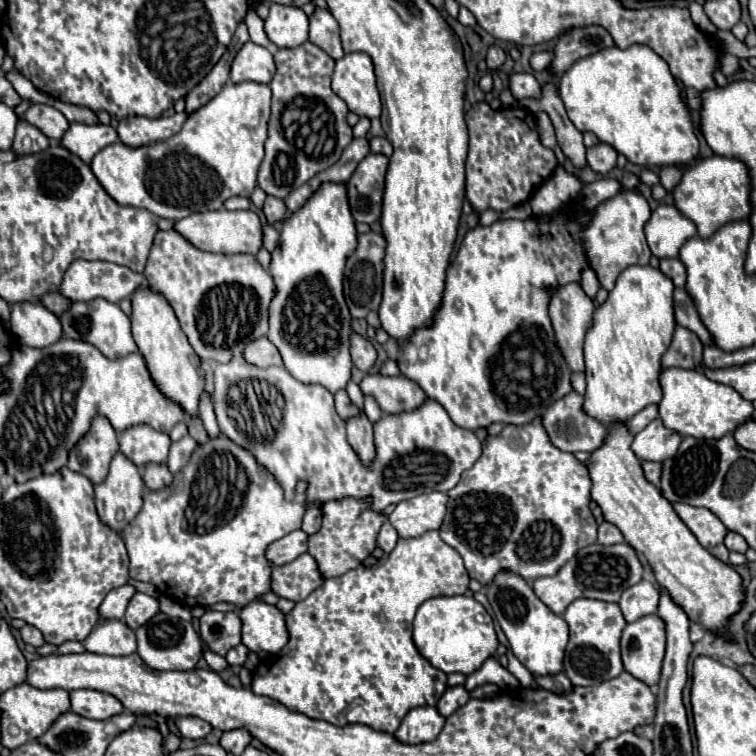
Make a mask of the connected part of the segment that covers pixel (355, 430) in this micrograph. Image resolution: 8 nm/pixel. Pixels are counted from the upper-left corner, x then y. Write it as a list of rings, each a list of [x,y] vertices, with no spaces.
[[[364,413],[346,421],[346,435],[348,435],[348,443],[360,455],[360,459],[364,463],[370,463],[374,459],[376,449],[372,439],[372,423]]]

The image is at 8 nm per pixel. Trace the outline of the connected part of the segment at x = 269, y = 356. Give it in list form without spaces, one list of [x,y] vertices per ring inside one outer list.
[[[260,337],[260,339],[254,339],[254,341],[246,343],[242,355],[250,365],[256,365],[256,367],[282,365],[280,363],[280,353],[276,351],[276,347],[272,347],[272,343],[268,343],[266,337]]]

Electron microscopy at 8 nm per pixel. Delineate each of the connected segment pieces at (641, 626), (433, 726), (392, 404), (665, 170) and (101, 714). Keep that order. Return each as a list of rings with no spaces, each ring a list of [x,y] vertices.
[[[646,615],[628,623],[622,631],[622,663],[624,669],[646,685],[660,681],[666,635],[658,615]]]
[[[416,707],[408,711],[394,737],[402,743],[418,745],[434,741],[442,731],[442,727],[444,727],[444,717],[436,711],[436,707]]]
[[[366,375],[360,381],[360,389],[364,395],[372,395],[380,409],[390,415],[414,411],[426,399],[424,391],[420,391],[420,387],[416,387],[416,383],[412,383],[404,375],[398,377]]]
[[[662,167],[660,169],[660,183],[664,185],[666,191],[672,191],[672,187],[676,187],[676,183],[680,181],[682,169],[678,167]]]
[[[76,689],[70,691],[70,711],[88,719],[108,719],[122,713],[124,707],[116,697],[108,693],[94,689]]]

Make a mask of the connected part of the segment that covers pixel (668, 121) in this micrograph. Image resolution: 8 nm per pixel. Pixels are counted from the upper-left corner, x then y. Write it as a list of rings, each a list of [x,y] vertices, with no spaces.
[[[608,47],[578,59],[560,77],[560,97],[578,131],[594,133],[628,161],[644,167],[680,165],[698,155],[698,139],[678,85],[660,55],[650,47]]]

